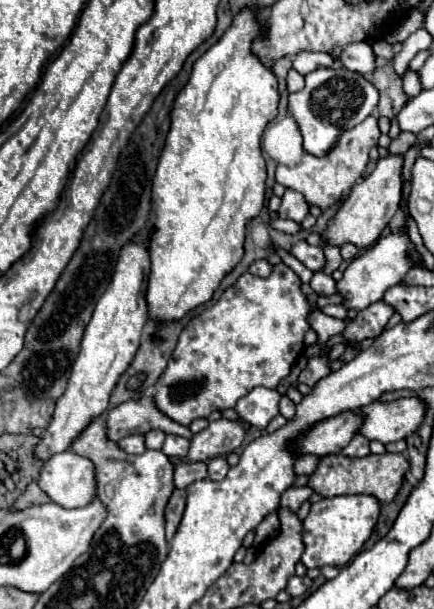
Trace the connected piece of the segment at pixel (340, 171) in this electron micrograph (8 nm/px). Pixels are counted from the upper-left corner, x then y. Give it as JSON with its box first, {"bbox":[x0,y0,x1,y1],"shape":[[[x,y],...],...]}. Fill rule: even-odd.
{"bbox":[277,115,381,209],"shape":[[[369,115],[363,123],[345,131],[339,137],[337,145],[327,155],[315,157],[315,155],[305,153],[301,163],[295,165],[295,167],[279,165],[277,167],[277,183],[303,193],[309,205],[317,205],[321,209],[327,209],[335,201],[339,201],[361,179],[361,175],[363,175],[363,171],[369,163],[369,149],[373,145],[377,145],[379,135],[381,135],[381,131],[379,131],[379,125],[377,125],[377,117]]]}

